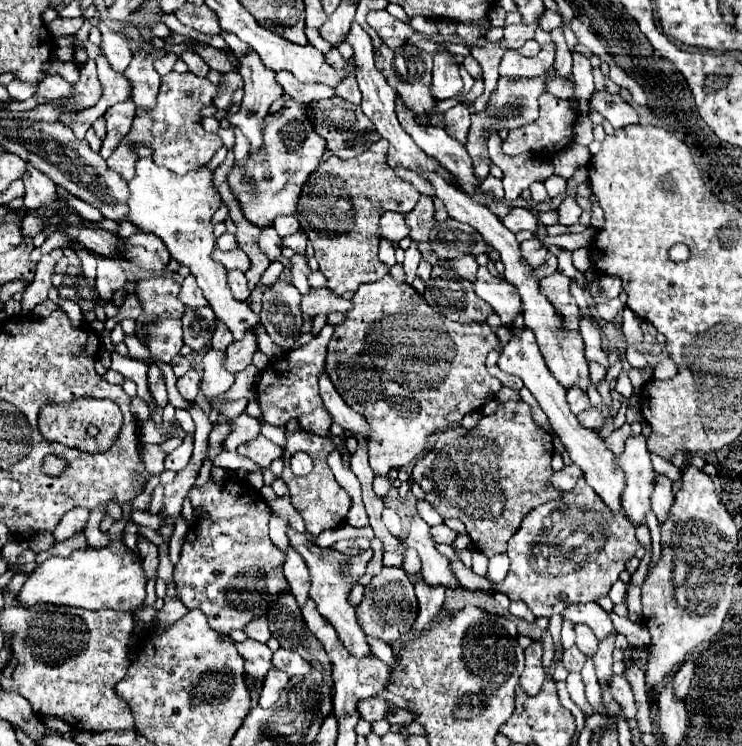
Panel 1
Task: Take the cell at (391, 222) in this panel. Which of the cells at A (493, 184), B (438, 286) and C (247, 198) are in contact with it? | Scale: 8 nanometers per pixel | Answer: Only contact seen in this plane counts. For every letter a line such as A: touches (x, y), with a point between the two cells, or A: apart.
A: apart
B: apart
C: apart

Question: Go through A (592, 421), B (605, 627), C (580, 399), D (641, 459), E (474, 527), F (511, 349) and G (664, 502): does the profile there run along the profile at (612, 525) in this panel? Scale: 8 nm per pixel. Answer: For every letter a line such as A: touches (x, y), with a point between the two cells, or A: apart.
A: apart
B: touches (576, 603)
C: apart
D: touches (628, 519)
E: touches (526, 515)
F: touches (600, 497)
G: apart

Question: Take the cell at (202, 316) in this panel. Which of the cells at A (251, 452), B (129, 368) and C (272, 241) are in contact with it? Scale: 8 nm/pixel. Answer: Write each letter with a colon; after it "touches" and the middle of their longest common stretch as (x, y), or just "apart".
A: apart
B: apart
C: apart

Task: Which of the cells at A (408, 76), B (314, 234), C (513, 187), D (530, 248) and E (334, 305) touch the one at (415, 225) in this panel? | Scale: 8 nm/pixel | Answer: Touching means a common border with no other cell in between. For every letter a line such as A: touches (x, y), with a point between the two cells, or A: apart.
A: apart
B: touches (413, 206)
C: apart
D: apart
E: apart

